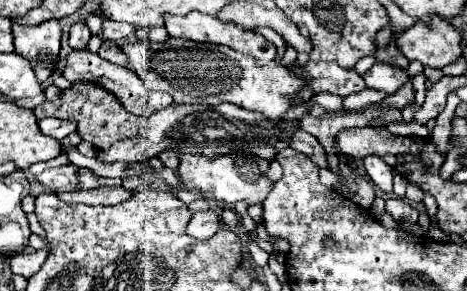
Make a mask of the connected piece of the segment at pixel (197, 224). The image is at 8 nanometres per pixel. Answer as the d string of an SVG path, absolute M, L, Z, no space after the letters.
M201 210L201 212L195 212L189 220L189 226L187 226L187 234L195 236L197 240L207 240L211 238L217 230L221 228L221 222L219 222L219 216L215 210Z

